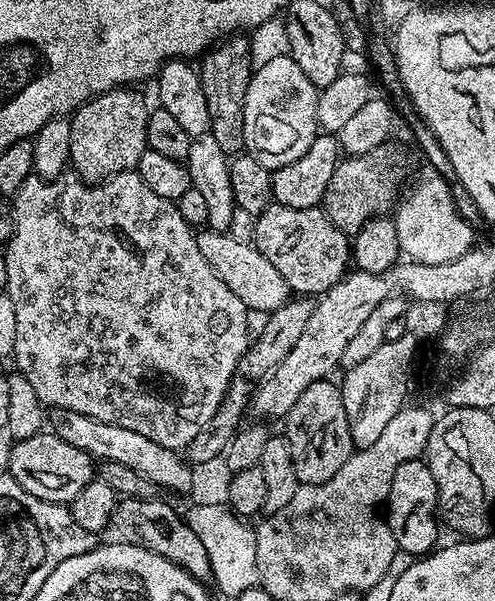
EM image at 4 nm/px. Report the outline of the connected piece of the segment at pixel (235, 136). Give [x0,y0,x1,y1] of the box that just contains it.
[198,35,250,155]

